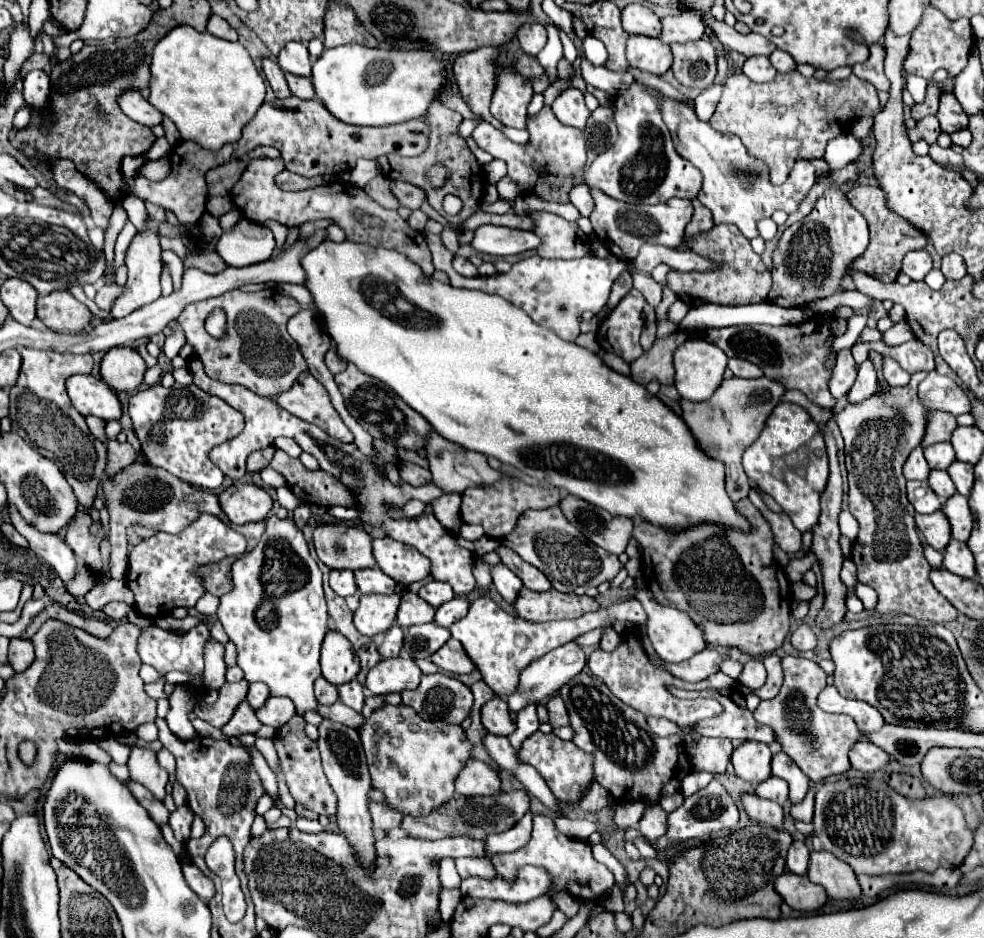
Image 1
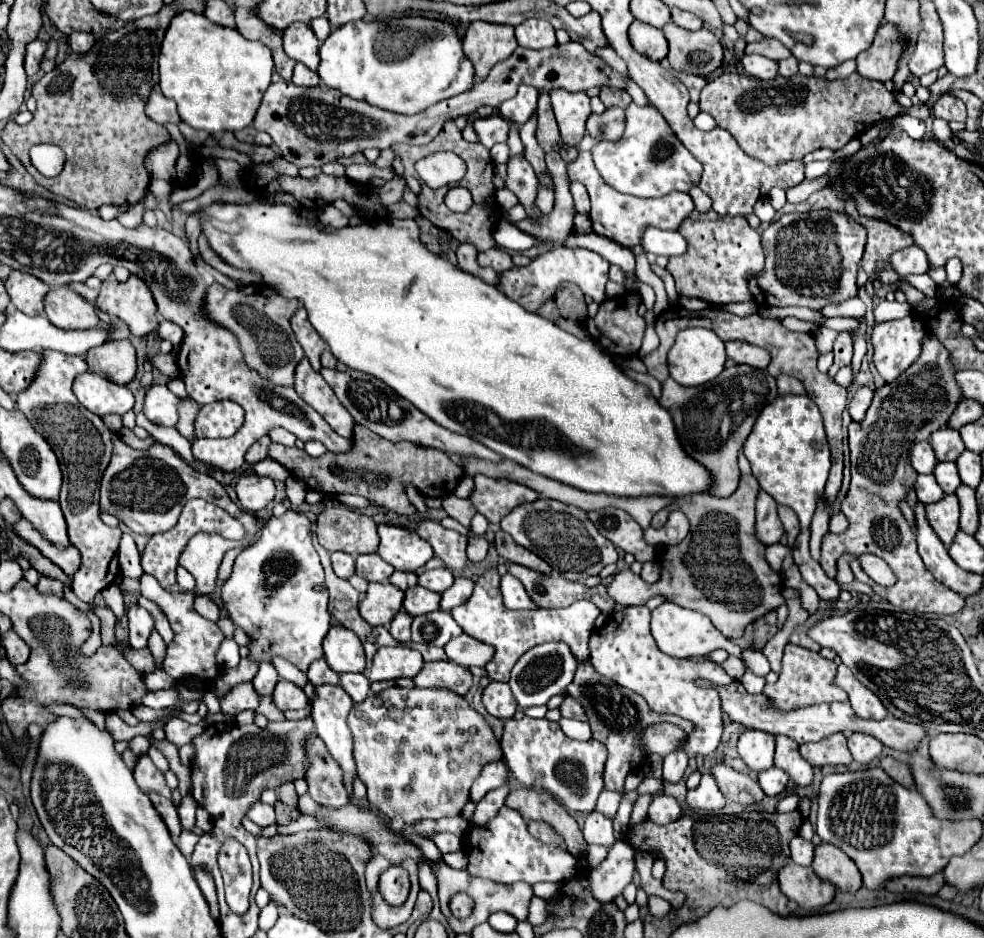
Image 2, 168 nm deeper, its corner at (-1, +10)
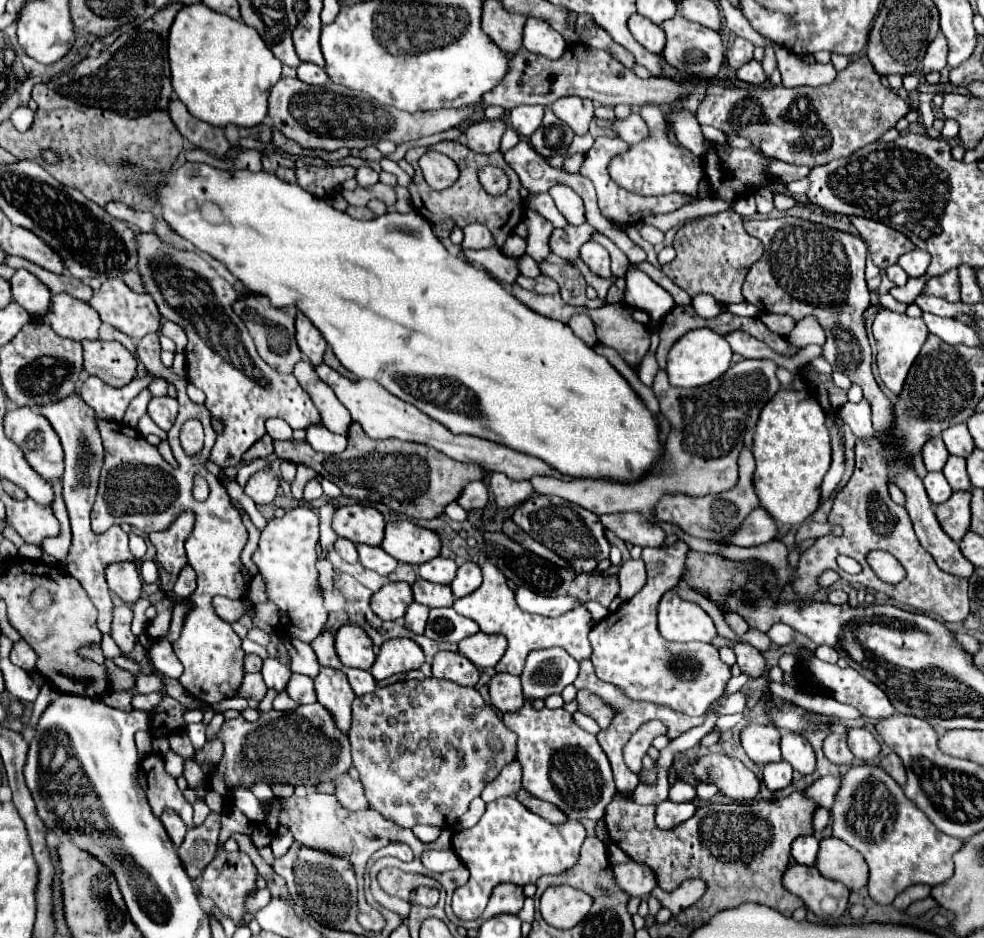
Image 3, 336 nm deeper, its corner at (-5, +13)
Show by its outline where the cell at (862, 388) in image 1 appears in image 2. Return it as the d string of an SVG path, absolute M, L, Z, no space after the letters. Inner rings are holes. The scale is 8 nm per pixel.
M861 387L861 389L857 389L857 393L853 395L853 399L851 399L851 403L849 403L849 417L853 419L853 421L863 421L865 419L865 413L867 413L867 409L869 409L869 405L871 405L871 399L873 399L873 391L869 389L869 387Z

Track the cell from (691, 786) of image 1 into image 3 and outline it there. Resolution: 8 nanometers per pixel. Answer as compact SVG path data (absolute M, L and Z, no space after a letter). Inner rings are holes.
M677 780L669 790L669 798L673 802L691 802L695 798L695 788L689 782Z

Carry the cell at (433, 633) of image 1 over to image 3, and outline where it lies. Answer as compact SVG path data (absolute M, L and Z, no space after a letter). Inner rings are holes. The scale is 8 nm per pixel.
M433 608L425 626L425 636L439 642L461 642L475 632L479 632L479 626L453 608Z

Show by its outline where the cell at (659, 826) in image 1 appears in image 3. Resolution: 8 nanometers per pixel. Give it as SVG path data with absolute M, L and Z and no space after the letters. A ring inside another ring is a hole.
M665 800L657 806L657 814L655 814L655 820L657 820L657 826L667 830L667 828L673 828L677 824L681 824L683 820L691 818L695 814L695 806L693 802L671 802L671 800Z

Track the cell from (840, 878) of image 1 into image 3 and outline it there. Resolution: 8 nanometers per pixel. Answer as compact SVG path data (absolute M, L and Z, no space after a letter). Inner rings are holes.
M839 838L821 840L817 870L831 880L845 884L849 890L861 890L867 884L867 864L863 856Z

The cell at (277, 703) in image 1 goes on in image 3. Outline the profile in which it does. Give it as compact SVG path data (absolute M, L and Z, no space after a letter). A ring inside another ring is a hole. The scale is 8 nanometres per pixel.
M293 674L285 692L289 694L289 698L293 698L299 704L311 704L317 700L315 690L313 690L313 680L303 674Z

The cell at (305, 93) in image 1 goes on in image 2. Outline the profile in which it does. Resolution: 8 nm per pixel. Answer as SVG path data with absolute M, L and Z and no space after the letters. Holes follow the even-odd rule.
M297 63L295 65L295 71L293 71L293 83L299 85L299 87L315 87L319 85L319 75L311 69L307 69L303 63Z

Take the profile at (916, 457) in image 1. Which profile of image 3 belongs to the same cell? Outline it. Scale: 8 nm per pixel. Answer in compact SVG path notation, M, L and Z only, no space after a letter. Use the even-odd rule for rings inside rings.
M935 436L935 438L927 440L927 444L923 446L921 454L923 454L925 468L927 468L929 472L933 472L933 470L941 470L941 468L945 466L947 458L949 458L949 454L947 454L947 448L943 446L943 440L941 440L941 436Z

